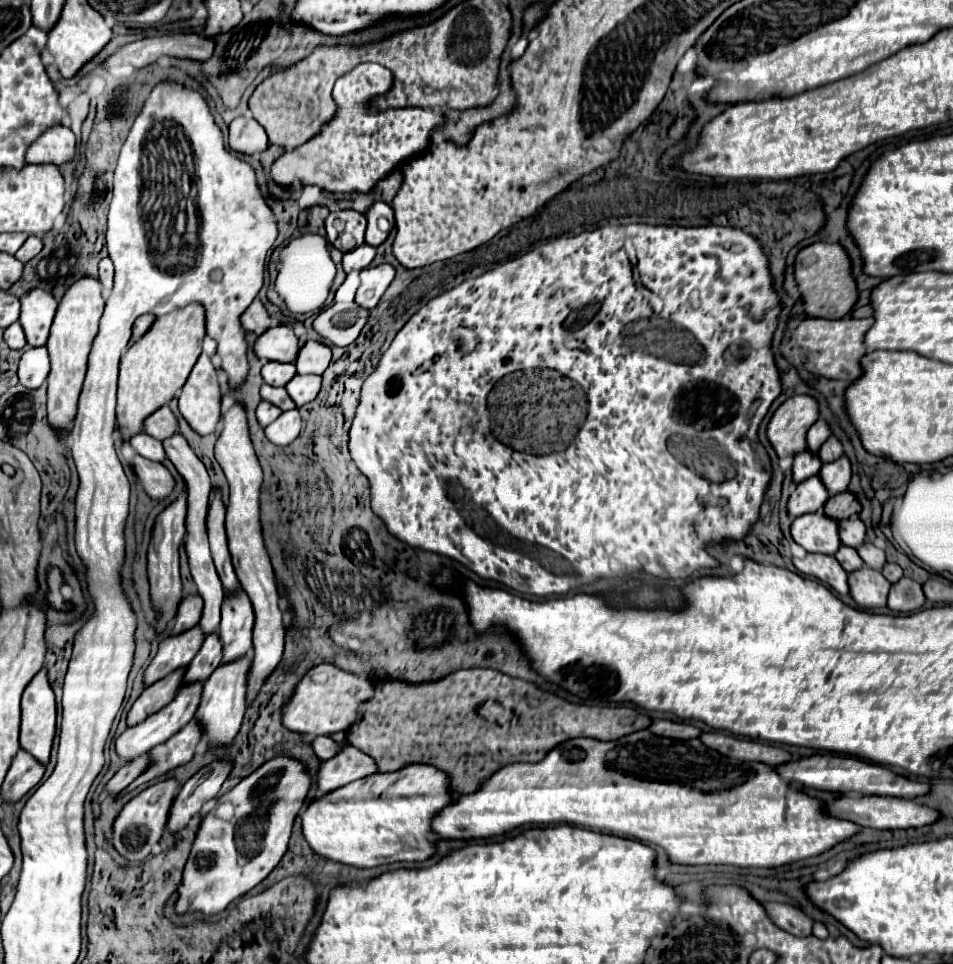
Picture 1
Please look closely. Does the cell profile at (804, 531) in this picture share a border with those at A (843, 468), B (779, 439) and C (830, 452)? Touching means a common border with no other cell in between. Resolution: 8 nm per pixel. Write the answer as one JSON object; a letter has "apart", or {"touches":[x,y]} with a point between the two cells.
{"A":"apart","B":"apart","C":"apart"}

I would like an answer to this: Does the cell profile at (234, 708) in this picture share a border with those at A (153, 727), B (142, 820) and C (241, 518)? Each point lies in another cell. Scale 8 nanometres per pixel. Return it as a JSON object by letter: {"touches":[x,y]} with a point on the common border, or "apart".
{"A":{"touches":[200,700]},"B":"apart","C":{"touches":[247,677]}}

